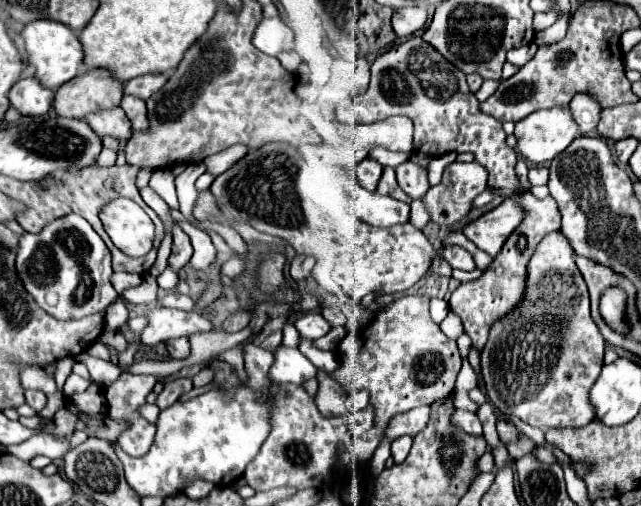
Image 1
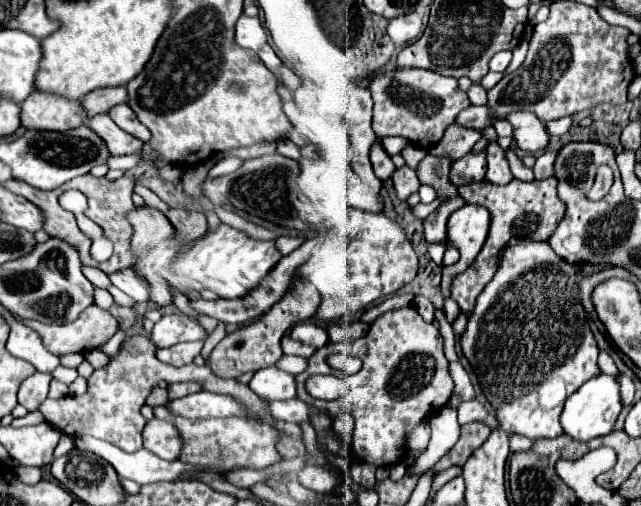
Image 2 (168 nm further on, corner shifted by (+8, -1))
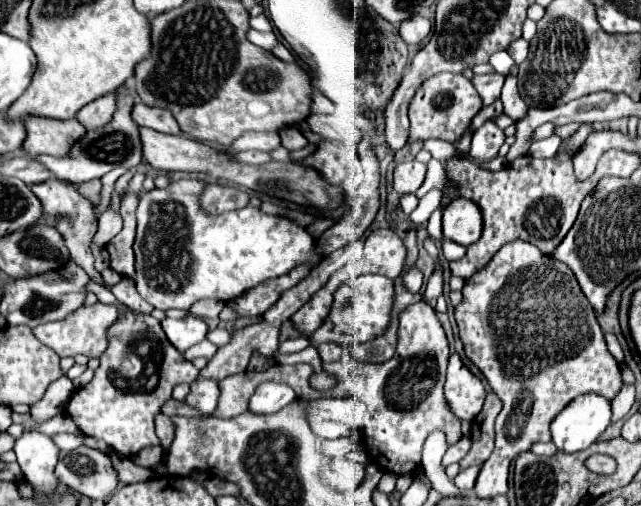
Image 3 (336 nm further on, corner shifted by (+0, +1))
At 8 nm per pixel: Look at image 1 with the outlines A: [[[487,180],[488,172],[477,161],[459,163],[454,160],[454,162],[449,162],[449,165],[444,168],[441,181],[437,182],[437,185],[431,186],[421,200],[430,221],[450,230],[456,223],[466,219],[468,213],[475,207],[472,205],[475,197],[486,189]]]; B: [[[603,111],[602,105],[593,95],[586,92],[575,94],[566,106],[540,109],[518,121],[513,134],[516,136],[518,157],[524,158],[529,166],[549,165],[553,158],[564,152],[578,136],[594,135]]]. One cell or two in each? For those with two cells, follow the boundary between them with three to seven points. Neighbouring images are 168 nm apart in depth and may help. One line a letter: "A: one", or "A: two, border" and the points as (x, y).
A: one
B: two, border (569, 105), (575, 120), (581, 135)

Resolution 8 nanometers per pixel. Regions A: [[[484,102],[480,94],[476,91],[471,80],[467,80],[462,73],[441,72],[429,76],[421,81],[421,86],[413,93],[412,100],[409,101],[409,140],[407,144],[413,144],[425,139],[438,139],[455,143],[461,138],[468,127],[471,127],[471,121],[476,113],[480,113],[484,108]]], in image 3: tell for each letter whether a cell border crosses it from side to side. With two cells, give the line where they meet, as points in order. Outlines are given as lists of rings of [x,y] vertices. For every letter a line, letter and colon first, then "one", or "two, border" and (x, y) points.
A: one

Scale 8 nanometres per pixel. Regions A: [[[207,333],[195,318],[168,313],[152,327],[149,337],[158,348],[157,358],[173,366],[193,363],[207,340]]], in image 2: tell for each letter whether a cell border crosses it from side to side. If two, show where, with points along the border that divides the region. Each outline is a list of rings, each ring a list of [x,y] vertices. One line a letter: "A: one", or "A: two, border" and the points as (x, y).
A: two, border (203, 341), (180, 341), (170, 347), (158, 349)

